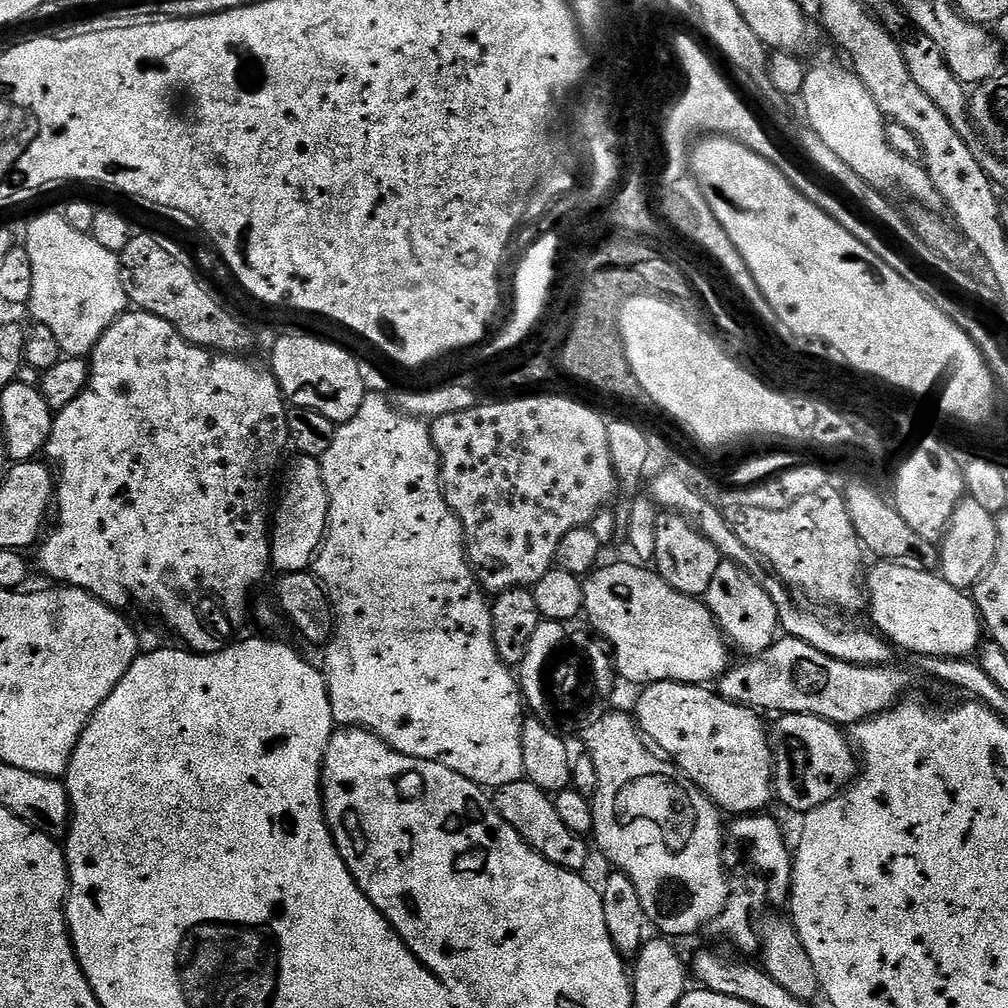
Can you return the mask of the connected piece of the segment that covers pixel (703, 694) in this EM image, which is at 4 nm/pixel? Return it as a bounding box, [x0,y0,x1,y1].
[634,680,774,816]

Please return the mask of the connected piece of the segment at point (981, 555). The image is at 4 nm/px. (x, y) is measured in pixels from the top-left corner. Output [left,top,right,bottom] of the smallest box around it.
[939,498,998,592]

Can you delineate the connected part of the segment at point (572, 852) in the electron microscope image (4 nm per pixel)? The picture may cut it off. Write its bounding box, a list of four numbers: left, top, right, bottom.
[494,778,589,872]

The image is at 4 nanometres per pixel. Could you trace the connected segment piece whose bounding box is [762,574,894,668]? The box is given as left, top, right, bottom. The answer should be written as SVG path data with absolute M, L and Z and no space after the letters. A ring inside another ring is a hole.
M768 574L768 577L763 577L762 583L766 594L770 594L770 598L778 610L783 635L798 638L802 642L806 642L806 646L814 646L814 650L822 650L822 654L830 654L830 658L838 658L842 662L861 664L871 668L888 666L893 663L893 645L889 644L879 632L871 627L868 627L868 629L863 628L860 624L851 624L848 621L851 619L848 618L844 618L844 621L827 620L826 617L811 612L811 610L816 611L811 607L808 607L809 609L796 608L795 602L792 601L793 593L788 585L775 574Z

